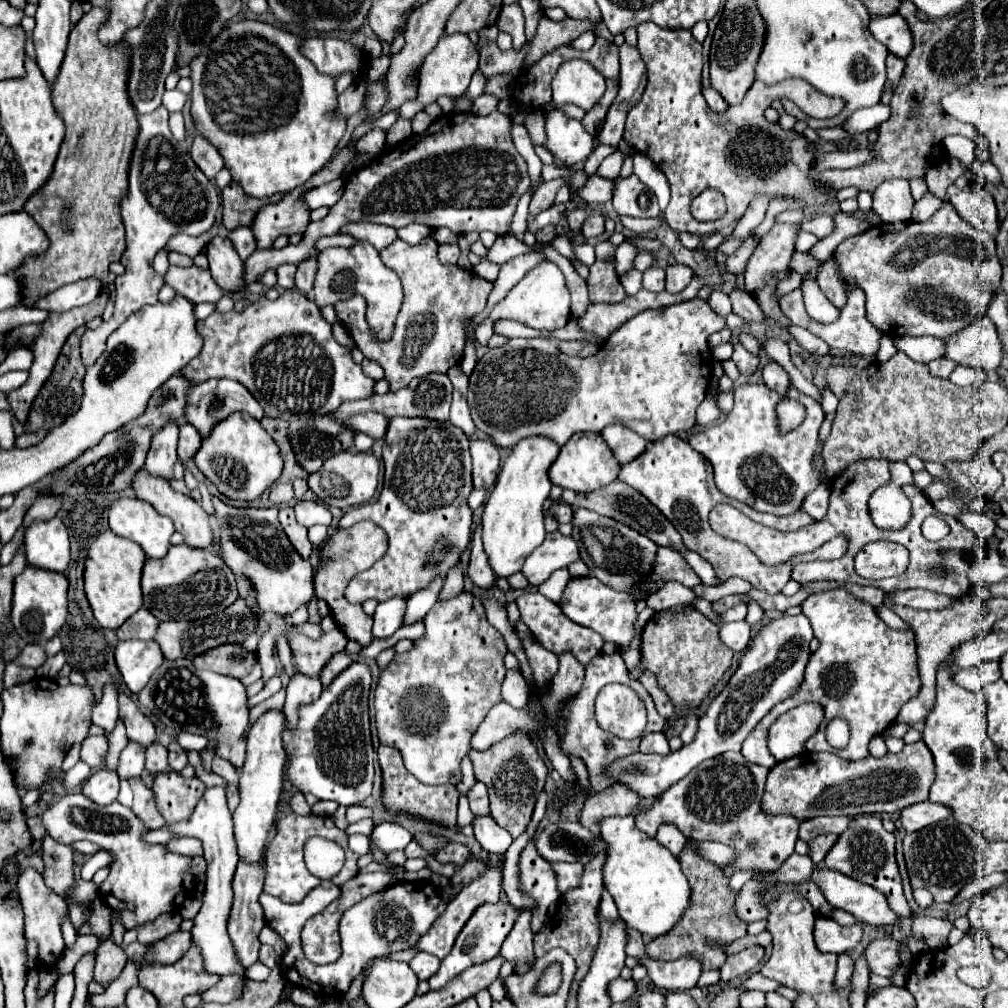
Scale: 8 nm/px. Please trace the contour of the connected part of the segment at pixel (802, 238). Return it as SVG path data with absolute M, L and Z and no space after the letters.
M800 232L798 234L798 244L796 244L796 252L810 252L810 248L818 242L818 238L810 232Z

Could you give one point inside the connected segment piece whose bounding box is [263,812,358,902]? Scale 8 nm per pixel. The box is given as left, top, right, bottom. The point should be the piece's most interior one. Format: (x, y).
(287, 878)

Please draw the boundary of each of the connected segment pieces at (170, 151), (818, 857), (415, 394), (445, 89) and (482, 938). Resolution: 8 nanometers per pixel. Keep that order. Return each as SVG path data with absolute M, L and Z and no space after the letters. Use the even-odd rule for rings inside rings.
M156 108L150 114L138 116L138 136L130 160L128 194L120 200L120 214L126 226L126 252L122 264L126 272L116 278L116 308L114 316L94 330L86 330L82 336L82 362L92 366L106 348L106 338L144 304L156 304L158 292L164 286L164 276L152 268L156 252L168 242L170 236L184 232L188 236L200 236L214 220L220 206L216 188L200 172L188 152L178 146L178 140L168 128L168 110Z
M824 834L824 836L818 836L808 842L808 856L812 858L814 866L818 866L824 860L824 856L828 854L828 850L836 842L836 838L838 838L836 834Z
M428 374L422 378L414 378L406 388L400 388L398 392L388 392L384 396L376 394L372 398L360 400L360 402L344 402L336 412L338 416L350 416L356 412L380 412L388 418L394 416L420 416L420 418L430 418L430 420L448 420L450 416L450 396L452 396L452 384L446 374Z
M452 34L442 36L438 46L426 56L422 70L420 70L420 84L418 84L418 100L406 102L398 110L398 118L410 120L416 112L423 111L428 104L436 102L440 96L462 96L470 84L472 74L478 68L478 50L470 42L466 34Z
M510 902L482 904L482 908L478 908L478 912L474 912L474 916L470 916L470 920L466 922L466 928L462 928L462 932L458 934L458 940L454 942L452 952L442 960L440 970L428 980L430 988L438 990L444 984L448 984L452 978L456 978L460 972L464 972L466 968L476 966L476 964L484 964L488 960L492 960L494 956L498 956L500 946L506 940L506 936L510 934L510 928L514 926L518 912L520 912L520 908L512 906Z

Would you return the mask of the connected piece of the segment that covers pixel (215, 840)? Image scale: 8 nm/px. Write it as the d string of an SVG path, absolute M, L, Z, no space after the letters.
M222 786L206 788L204 796L196 804L194 814L188 820L164 826L160 830L148 830L144 840L152 842L152 844L166 844L172 838L172 834L176 834L176 832L180 832L180 836L198 838L204 846L204 858L208 862L202 910L194 918L194 928L192 928L192 940L202 952L204 968L206 968L206 972L218 974L218 976L220 974L232 974L232 972L242 974L244 970L236 962L234 948L232 948L232 942L230 942L228 932L226 932L226 924L228 924L230 908L232 908L232 896L234 896L232 878L234 878L234 868L238 866L238 854L236 854L236 842L234 842L234 834L232 834L232 812L228 810L224 788Z

